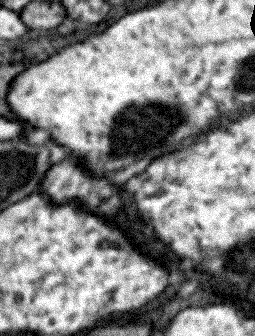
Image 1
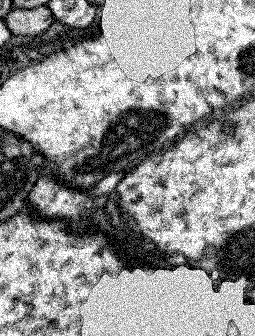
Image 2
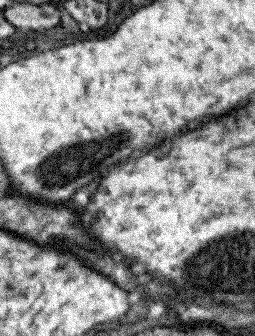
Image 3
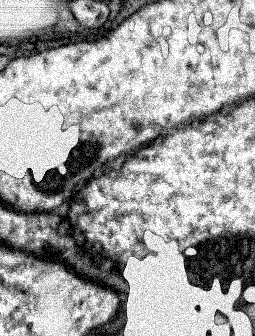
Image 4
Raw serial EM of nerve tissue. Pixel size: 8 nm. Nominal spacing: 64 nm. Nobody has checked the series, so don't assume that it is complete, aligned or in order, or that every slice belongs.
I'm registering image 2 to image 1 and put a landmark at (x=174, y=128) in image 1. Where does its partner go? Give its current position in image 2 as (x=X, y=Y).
(x=171, y=125)

